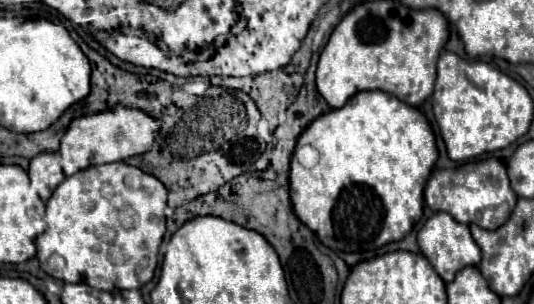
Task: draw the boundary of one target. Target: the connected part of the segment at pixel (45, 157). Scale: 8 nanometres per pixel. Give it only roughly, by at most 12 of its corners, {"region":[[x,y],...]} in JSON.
{"region":[[56,152],[32,158],[28,176],[46,202],[66,178]]}

